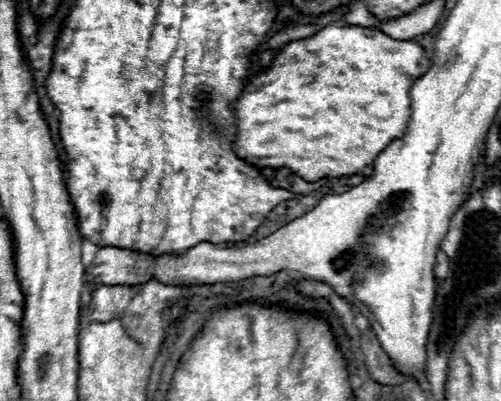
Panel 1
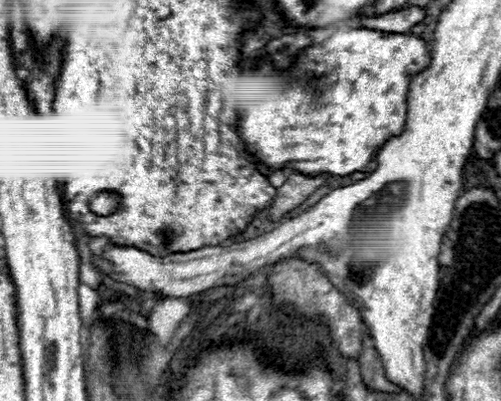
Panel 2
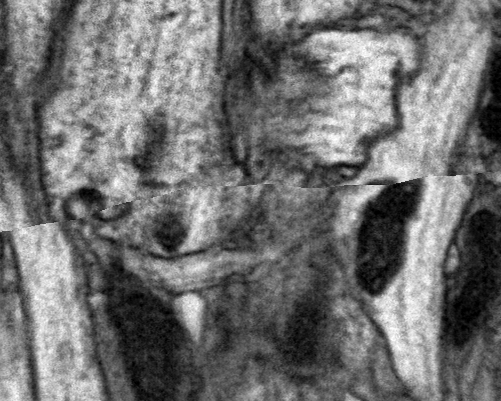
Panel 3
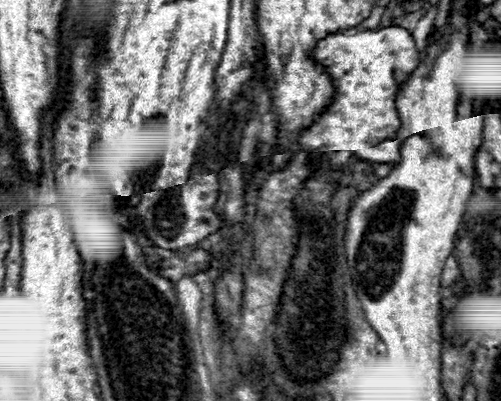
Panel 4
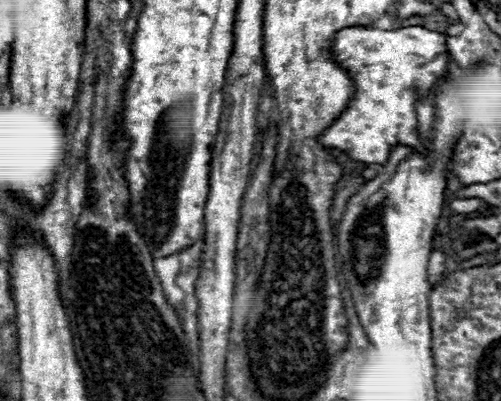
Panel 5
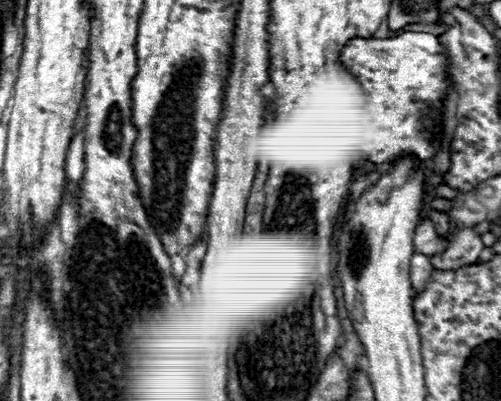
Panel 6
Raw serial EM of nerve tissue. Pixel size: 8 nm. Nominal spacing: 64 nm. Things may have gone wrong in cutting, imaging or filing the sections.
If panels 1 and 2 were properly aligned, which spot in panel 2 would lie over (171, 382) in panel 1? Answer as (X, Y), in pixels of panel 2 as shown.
(161, 393)

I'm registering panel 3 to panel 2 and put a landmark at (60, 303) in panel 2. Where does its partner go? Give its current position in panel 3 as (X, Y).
(71, 309)

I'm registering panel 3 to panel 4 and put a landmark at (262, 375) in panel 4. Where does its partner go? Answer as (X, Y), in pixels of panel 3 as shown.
(261, 377)

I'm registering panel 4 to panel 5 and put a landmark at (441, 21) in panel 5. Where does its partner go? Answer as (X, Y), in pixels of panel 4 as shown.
(418, 18)

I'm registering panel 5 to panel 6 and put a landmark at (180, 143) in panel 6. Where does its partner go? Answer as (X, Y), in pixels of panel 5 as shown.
(181, 147)

